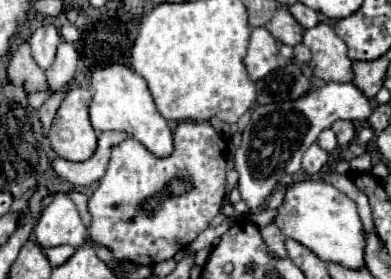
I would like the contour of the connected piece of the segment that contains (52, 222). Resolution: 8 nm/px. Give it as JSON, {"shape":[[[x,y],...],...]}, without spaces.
{"shape":[[[57,194],[55,200],[43,210],[37,226],[33,228],[35,238],[41,248],[53,248],[61,244],[71,244],[71,246],[83,246],[83,242],[91,242],[93,248],[97,250],[97,256],[103,262],[113,262],[113,254],[91,240],[87,228],[83,226],[79,212],[71,198],[67,194]]]}

